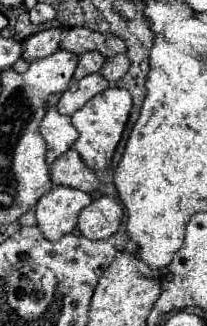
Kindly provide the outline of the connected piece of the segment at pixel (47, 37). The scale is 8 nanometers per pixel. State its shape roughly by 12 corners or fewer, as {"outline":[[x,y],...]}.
{"outline":[[61,28],[25,40],[23,58],[47,58],[59,50]]}

